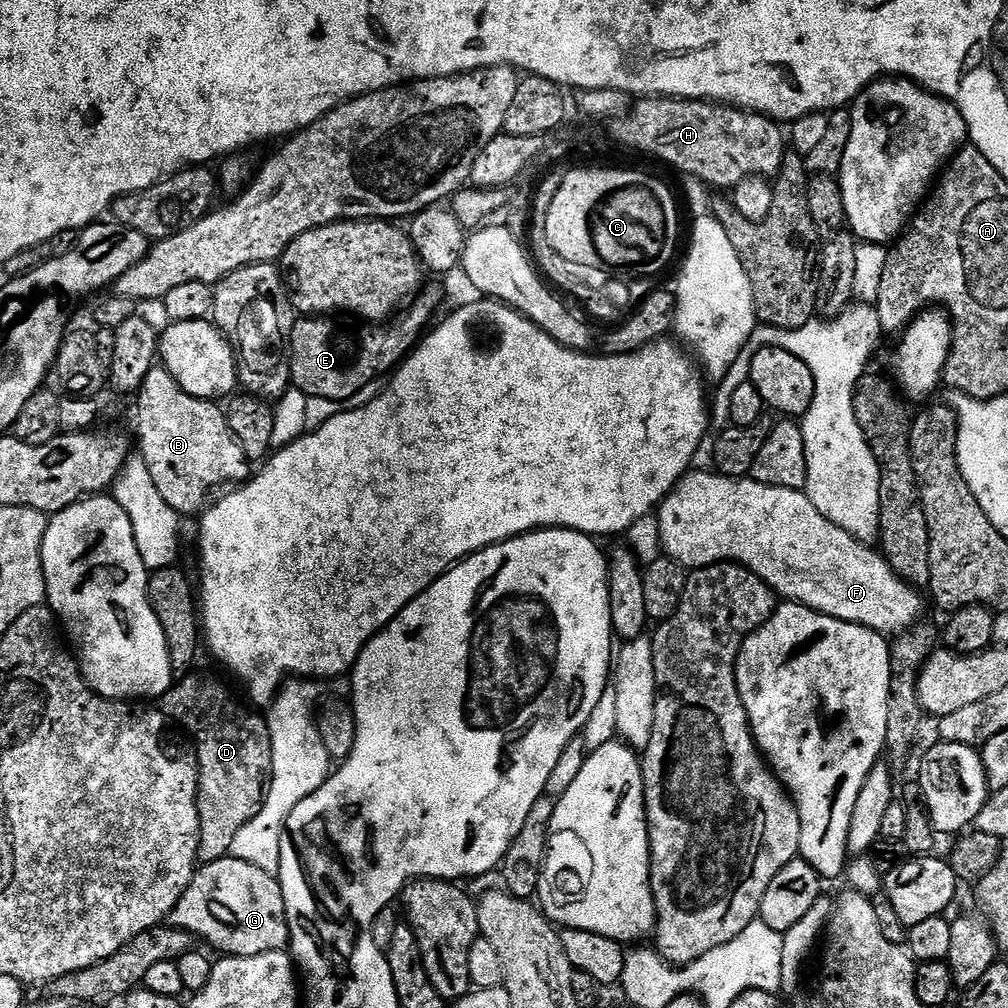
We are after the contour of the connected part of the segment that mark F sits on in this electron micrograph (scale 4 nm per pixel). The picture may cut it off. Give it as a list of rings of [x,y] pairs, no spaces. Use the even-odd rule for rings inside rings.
[[[715,470],[696,471],[684,475],[658,506],[660,546],[667,559],[685,570],[725,562],[741,564],[765,580],[777,597],[794,604],[804,604],[823,616],[872,628],[881,634],[906,632],[921,619],[921,593],[895,576],[875,547],[854,539],[846,530],[826,519],[818,506],[810,502],[807,491],[766,486],[751,478],[721,476]]]

